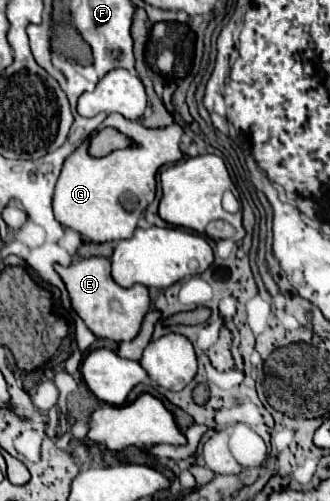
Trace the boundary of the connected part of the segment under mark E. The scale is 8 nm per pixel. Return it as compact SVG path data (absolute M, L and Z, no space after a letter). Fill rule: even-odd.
M104 257L80 259L80 261L74 261L70 267L54 265L54 271L60 275L60 279L68 289L72 309L96 337L122 343L122 341L132 341L138 335L144 315L148 313L148 307L150 307L148 289L144 285L132 285L130 289L122 289L110 277L110 261ZM112 297L116 297L122 303L122 313L114 313L108 309L108 299Z

